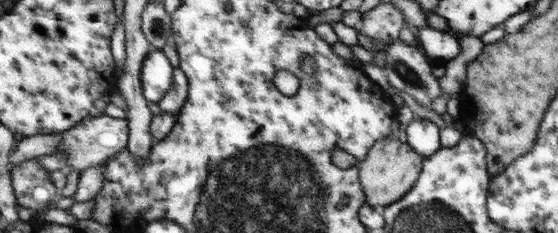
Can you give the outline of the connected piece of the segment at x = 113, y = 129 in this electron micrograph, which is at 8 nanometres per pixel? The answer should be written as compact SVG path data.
M104 114L99 117L87 117L74 128L55 133L63 139L63 142L57 146L58 152L64 151L67 153L65 173L68 175L71 170L77 170L81 175L87 168L94 168L96 165L109 161L116 153L128 148L130 131L127 117L119 119Z

